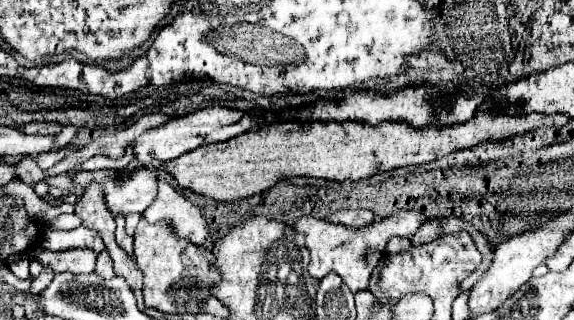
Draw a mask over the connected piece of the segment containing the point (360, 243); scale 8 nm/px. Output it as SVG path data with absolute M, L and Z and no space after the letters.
M401 209L389 217L385 217L383 221L353 229L353 227L345 227L345 225L333 225L325 219L315 219L315 217L301 217L293 223L293 227L297 231L303 231L307 241L307 249L311 251L311 263L309 263L309 273L315 279L321 279L325 273L335 271L343 277L343 281L349 285L349 289L353 293L367 289L371 271L375 269L377 261L383 257L383 249L389 237L393 235L401 235L401 237L413 237L415 231L427 221L427 217L423 215L423 211L417 209Z

